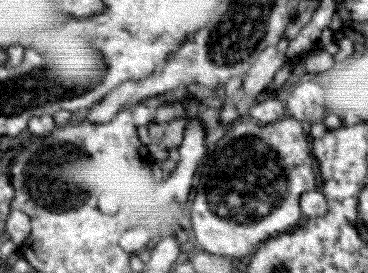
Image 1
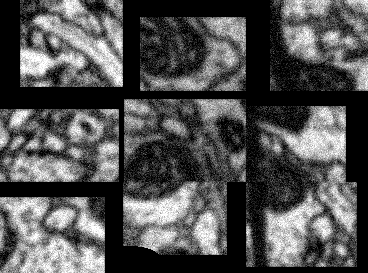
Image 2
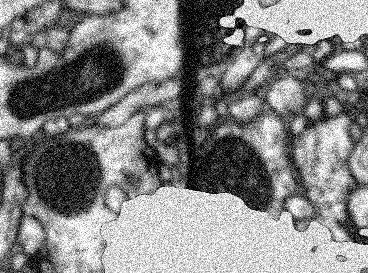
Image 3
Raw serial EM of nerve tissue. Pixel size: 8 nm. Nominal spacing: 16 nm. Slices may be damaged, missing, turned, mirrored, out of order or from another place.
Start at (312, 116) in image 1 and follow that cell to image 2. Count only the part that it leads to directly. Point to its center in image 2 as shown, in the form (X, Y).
(85, 129)

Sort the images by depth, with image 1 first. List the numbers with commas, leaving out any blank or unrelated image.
1, 3, 2

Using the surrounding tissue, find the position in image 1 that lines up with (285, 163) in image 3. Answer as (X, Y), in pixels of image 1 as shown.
(304, 157)

